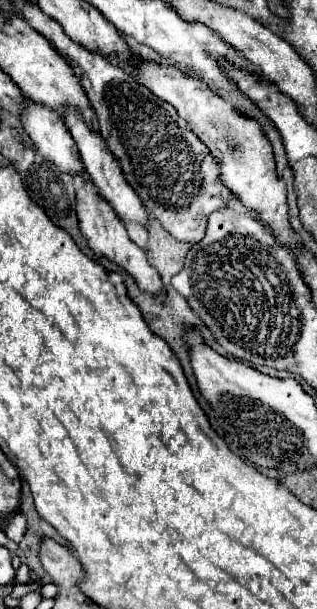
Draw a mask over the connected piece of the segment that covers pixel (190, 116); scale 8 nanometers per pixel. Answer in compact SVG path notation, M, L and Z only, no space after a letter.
M138 57L138 81L146 85L156 97L174 105L180 117L188 121L188 127L198 135L198 139L210 149L212 157L222 167L222 177L228 189L250 209L258 211L262 221L266 221L278 235L278 241L290 247L298 247L298 235L288 227L288 205L286 205L286 185L276 177L274 155L268 139L264 137L260 125L244 115L240 115L228 101L214 95L200 79L182 73L178 67L166 67Z

